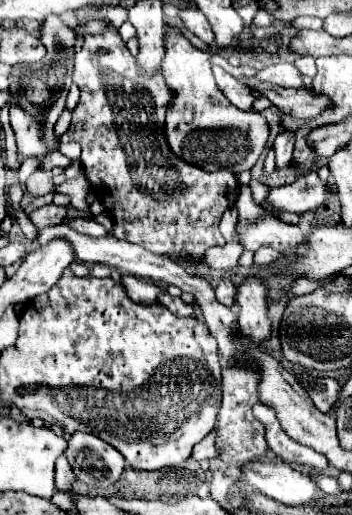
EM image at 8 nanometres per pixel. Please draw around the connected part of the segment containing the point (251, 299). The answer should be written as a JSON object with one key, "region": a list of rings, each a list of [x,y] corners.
{"region":[[[248,278],[236,296],[238,306],[238,322],[240,334],[244,338],[252,338],[256,346],[262,340],[270,338],[270,320],[268,320],[268,300],[266,300],[266,286],[262,278]]]}

